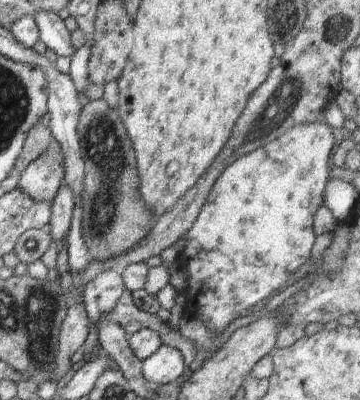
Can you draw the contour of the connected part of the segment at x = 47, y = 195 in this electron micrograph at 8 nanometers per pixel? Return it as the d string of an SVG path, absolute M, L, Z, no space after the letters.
M53 139L46 151L24 169L17 187L34 201L51 202L63 184L64 177L63 153L60 144Z

